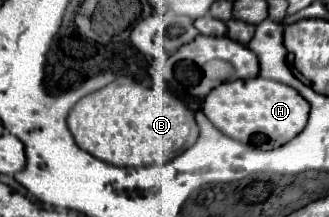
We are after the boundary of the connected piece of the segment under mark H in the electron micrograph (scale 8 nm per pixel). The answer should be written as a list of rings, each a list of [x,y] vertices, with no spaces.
[[[256,76],[250,80],[232,80],[214,88],[204,98],[202,112],[226,136],[258,150],[272,150],[290,142],[298,132],[302,132],[308,122],[310,104],[294,88]]]

